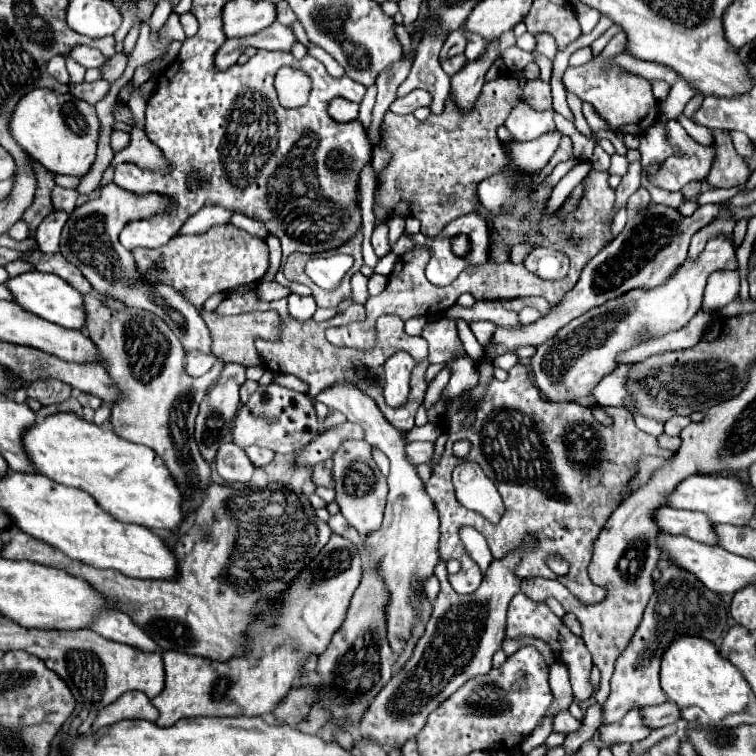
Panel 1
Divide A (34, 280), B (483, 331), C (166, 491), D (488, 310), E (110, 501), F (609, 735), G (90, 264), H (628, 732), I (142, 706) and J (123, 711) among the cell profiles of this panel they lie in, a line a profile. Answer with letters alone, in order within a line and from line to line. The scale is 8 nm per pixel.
A
B
C E
D
F H
G
I J

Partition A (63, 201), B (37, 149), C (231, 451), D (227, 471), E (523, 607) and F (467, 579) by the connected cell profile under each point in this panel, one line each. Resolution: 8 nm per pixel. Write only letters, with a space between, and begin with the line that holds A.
A
B
C D
E
F

